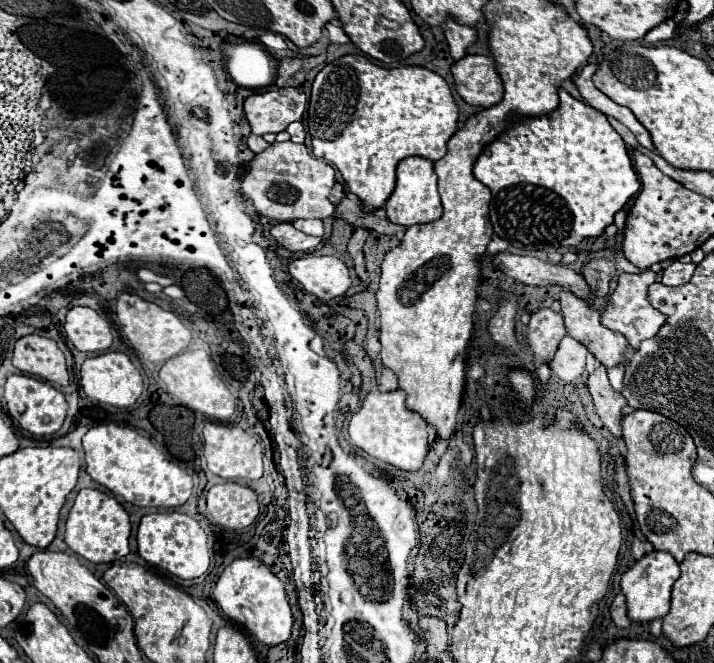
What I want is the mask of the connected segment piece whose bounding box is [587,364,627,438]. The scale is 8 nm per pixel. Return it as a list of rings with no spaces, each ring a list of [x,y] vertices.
[[[599,364],[587,378],[587,388],[593,396],[595,412],[601,418],[601,422],[611,430],[613,436],[621,436],[621,410],[627,404],[625,398],[611,388],[607,378],[607,368]]]

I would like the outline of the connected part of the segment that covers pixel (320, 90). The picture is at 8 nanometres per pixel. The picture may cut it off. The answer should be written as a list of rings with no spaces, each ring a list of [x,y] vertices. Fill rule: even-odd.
[[[349,54],[327,64],[317,74],[307,114],[307,130],[311,134],[313,154],[335,166],[347,184],[345,192],[355,194],[365,212],[373,212],[383,208],[393,194],[397,180],[395,170],[403,158],[421,156],[437,162],[447,152],[447,140],[457,130],[459,110],[451,96],[451,88],[439,74],[419,66],[383,68],[373,64],[363,54]]]

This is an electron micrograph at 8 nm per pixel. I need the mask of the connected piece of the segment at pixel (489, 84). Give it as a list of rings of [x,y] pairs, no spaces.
[[[467,54],[451,66],[457,94],[471,106],[489,108],[503,98],[501,78],[491,56]]]

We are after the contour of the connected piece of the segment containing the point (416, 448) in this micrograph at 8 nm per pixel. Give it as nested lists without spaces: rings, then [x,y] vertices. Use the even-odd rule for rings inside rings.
[[[401,388],[393,392],[369,392],[363,398],[361,408],[349,420],[349,438],[351,444],[365,454],[401,470],[419,470],[429,450],[427,422],[421,418],[421,414],[405,406],[405,392]]]

